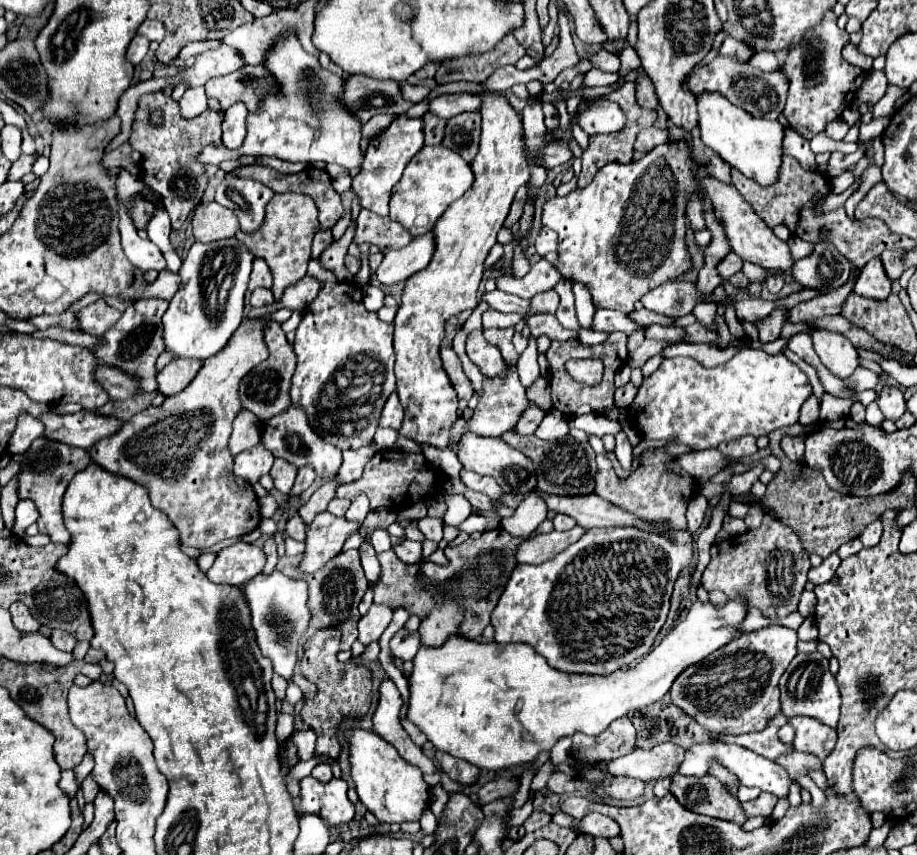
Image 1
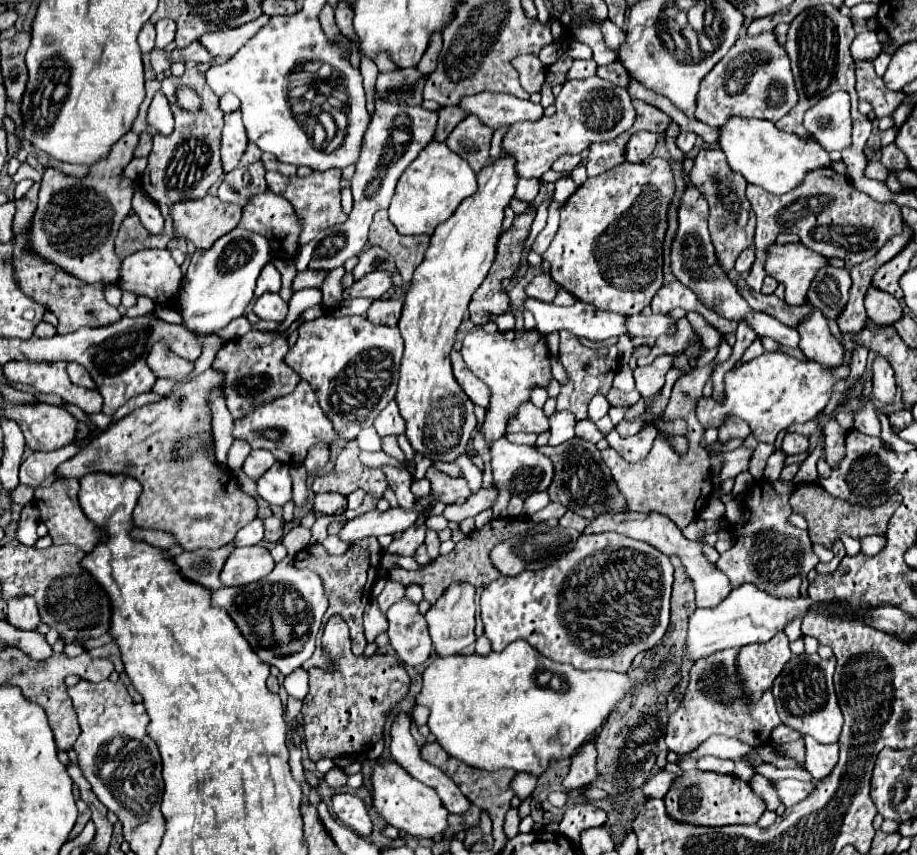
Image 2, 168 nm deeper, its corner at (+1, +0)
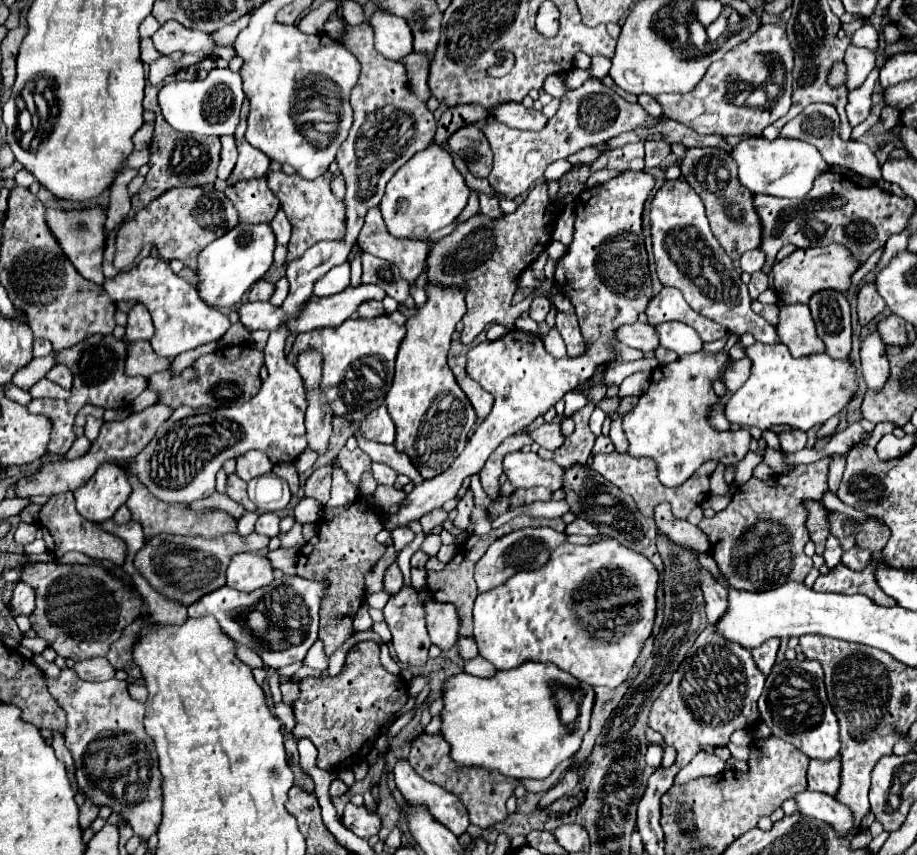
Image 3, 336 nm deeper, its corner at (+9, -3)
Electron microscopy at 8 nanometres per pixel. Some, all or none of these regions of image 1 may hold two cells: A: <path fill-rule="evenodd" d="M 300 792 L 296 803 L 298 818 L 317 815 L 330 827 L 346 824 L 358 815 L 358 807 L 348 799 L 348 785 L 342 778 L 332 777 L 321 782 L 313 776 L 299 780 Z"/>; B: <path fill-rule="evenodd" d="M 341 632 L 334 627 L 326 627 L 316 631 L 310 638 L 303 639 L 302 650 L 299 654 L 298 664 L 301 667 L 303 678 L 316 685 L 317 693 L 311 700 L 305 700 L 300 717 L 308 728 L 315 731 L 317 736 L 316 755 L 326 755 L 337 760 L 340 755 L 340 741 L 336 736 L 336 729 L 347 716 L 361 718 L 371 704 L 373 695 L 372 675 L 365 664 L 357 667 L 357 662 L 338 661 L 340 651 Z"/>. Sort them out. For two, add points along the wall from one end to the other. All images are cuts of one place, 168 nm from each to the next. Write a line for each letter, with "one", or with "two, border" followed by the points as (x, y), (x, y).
A: one
B: one

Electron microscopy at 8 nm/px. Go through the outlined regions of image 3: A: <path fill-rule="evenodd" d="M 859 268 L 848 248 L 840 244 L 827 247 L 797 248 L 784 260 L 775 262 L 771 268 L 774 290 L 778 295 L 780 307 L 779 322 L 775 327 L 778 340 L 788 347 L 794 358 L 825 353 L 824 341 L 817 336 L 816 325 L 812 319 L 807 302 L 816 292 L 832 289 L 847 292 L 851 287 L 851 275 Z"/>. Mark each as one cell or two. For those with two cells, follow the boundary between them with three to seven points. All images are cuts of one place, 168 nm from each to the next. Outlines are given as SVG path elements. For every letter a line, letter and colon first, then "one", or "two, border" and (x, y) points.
A: two, border (779, 300), (785, 304), (806, 304)

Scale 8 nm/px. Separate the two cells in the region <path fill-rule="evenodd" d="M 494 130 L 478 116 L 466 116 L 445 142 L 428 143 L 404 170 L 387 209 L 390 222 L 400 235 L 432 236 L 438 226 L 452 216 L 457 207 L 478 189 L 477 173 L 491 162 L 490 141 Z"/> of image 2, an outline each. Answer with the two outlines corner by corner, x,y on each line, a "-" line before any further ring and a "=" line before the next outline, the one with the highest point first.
466,116
452,130
446,139
446,145
453,153
468,162
474,173
478,173
491,162
490,141
494,130
484,125
478,116
=
432,141
399,177
387,213
400,235
432,236
434,230
447,221
462,201
476,193
477,189
477,174
468,162
453,153
446,142

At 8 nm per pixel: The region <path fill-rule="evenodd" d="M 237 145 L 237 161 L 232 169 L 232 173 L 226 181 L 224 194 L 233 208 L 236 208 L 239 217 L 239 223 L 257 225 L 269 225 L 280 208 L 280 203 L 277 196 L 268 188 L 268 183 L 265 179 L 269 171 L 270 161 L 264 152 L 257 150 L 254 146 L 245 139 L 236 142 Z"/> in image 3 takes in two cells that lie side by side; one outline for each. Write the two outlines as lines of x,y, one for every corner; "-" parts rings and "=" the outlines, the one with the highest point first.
245,139
237,141
236,145
238,151
237,161
226,181
226,185
265,177
269,171
271,161
268,156
251,146
=
265,177
226,185
224,194
236,208
241,224
269,225
280,208
277,196
268,188

